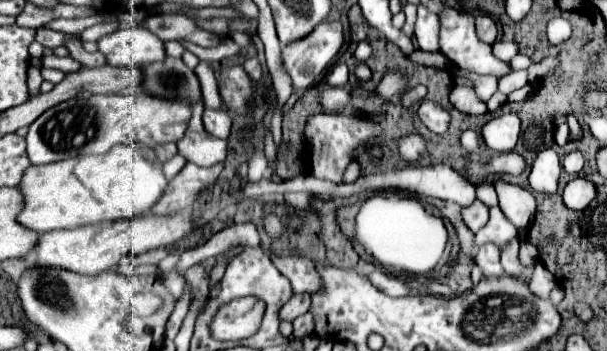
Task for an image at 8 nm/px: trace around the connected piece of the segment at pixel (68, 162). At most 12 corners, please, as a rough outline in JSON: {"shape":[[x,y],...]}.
{"shape":[[117,145],[29,165],[17,223],[45,233],[147,213],[167,179]]}

